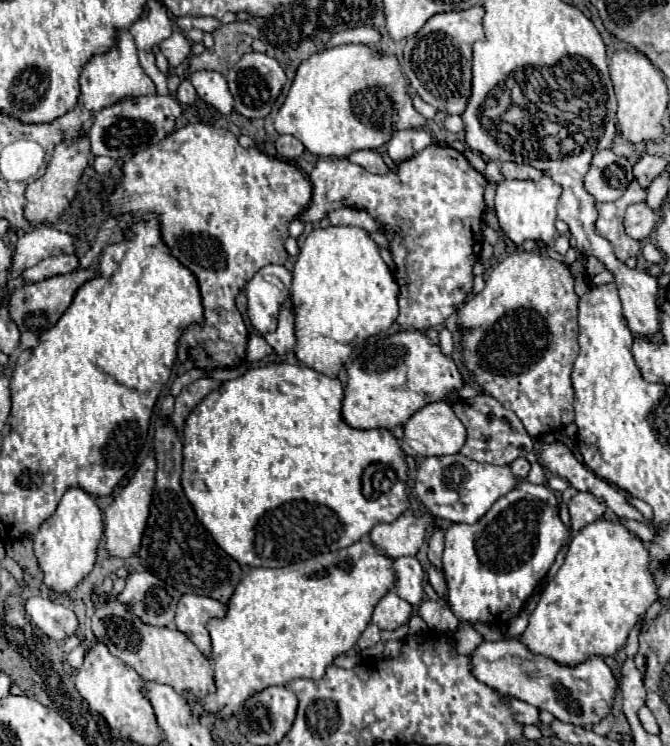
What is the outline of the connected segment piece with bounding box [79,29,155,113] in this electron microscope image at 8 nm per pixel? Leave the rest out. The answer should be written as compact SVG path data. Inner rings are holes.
M125 29L117 31L115 45L107 53L93 55L93 59L89 59L89 63L81 71L79 85L81 85L81 101L93 113L99 111L101 107L107 107L109 103L117 103L123 97L153 95L155 93L153 81L143 73L143 69L139 65L135 41L133 41L131 33Z

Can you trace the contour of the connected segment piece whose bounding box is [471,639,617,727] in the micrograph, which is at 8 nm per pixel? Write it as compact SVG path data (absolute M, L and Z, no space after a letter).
M517 639L481 643L471 655L471 675L487 687L517 697L537 709L547 709L563 723L591 727L605 719L615 703L617 679L601 657L589 657L575 667L563 667L543 655L533 655Z

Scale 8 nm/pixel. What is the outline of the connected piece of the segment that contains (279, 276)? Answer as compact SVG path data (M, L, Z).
M267 265L247 283L247 315L251 325L261 333L271 333L277 327L279 305L289 297L291 273L283 265Z

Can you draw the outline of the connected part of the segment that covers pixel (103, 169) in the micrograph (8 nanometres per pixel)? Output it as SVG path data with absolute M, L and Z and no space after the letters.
M96 157L93 162L93 169L98 174L105 174L109 173L115 164L115 160L111 159L110 157Z

